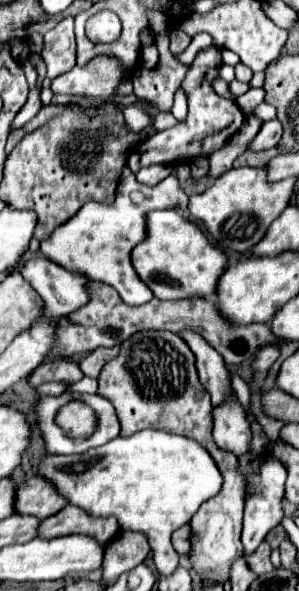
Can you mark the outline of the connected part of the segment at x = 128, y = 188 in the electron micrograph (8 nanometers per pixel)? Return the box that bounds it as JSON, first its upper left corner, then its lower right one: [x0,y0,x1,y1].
[40,169,188,305]

